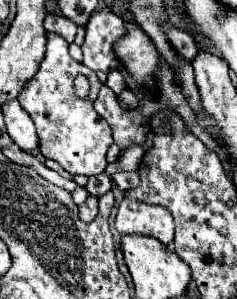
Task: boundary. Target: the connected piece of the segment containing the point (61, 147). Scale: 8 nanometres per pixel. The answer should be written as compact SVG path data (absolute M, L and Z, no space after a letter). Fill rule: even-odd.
M46 33L46 55L36 77L22 89L18 97L22 109L32 117L38 137L40 153L56 161L70 175L98 175L106 169L106 151L114 143L108 123L94 111L94 99L102 83L96 73L74 61L68 53L68 43L56 33ZM84 75L90 81L90 99L80 99L74 91L74 79Z

